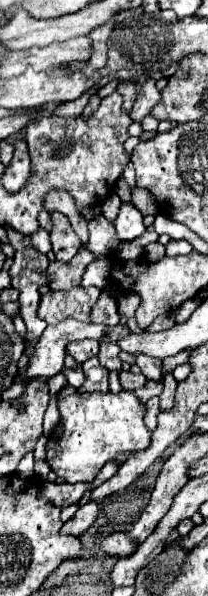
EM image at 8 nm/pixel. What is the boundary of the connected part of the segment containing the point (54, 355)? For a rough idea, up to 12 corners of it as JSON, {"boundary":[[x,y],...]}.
{"boundary":[[63,319],[47,325],[27,379],[63,369],[67,345],[107,337],[105,325]]}

